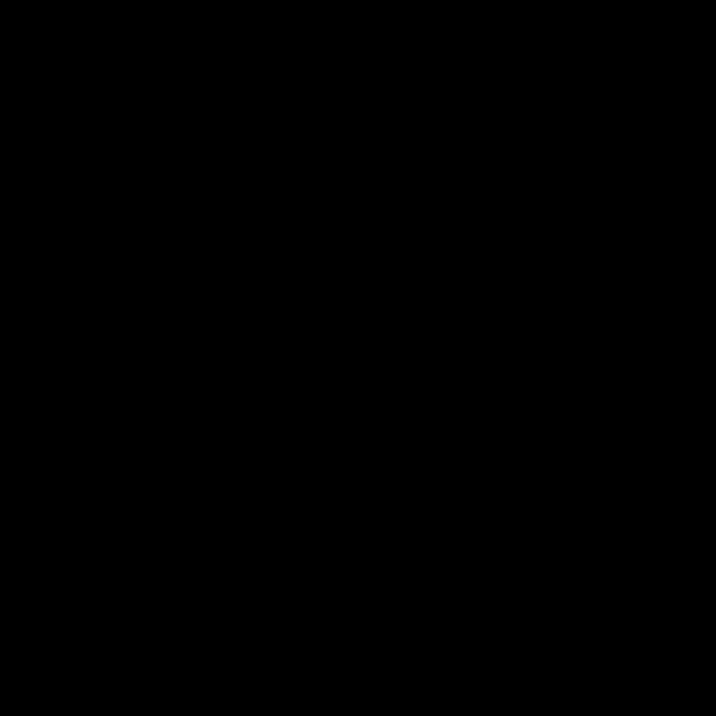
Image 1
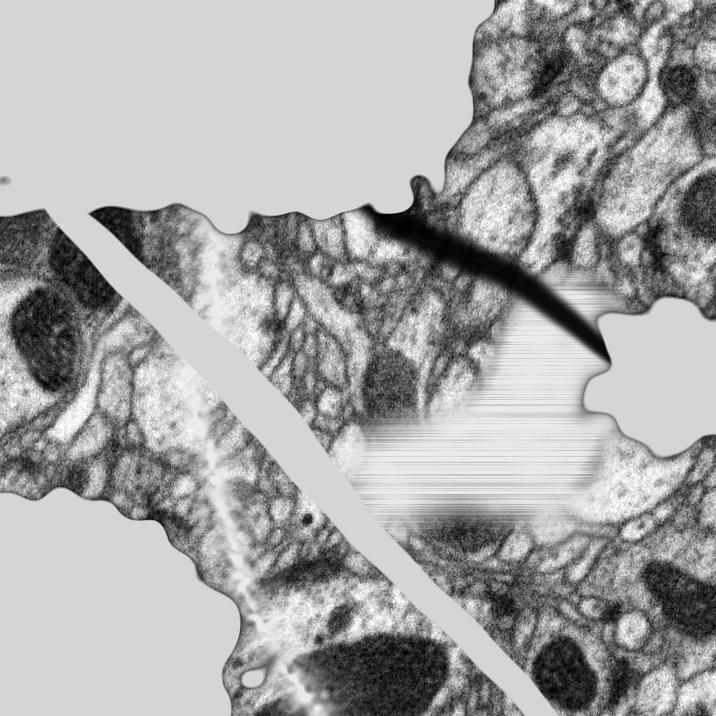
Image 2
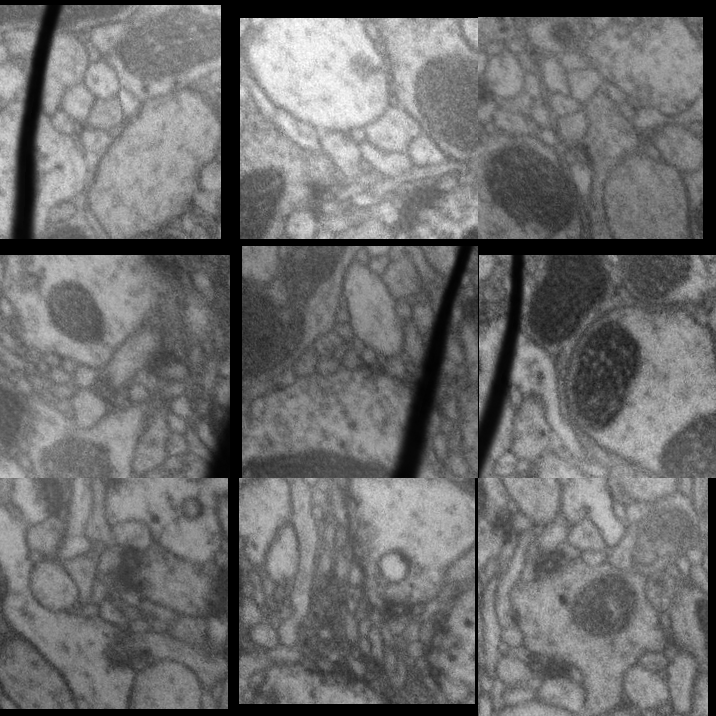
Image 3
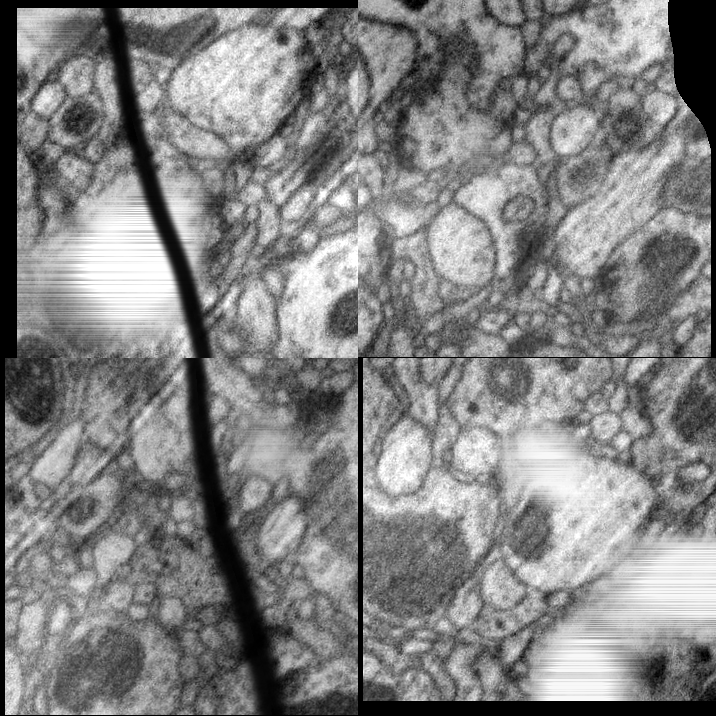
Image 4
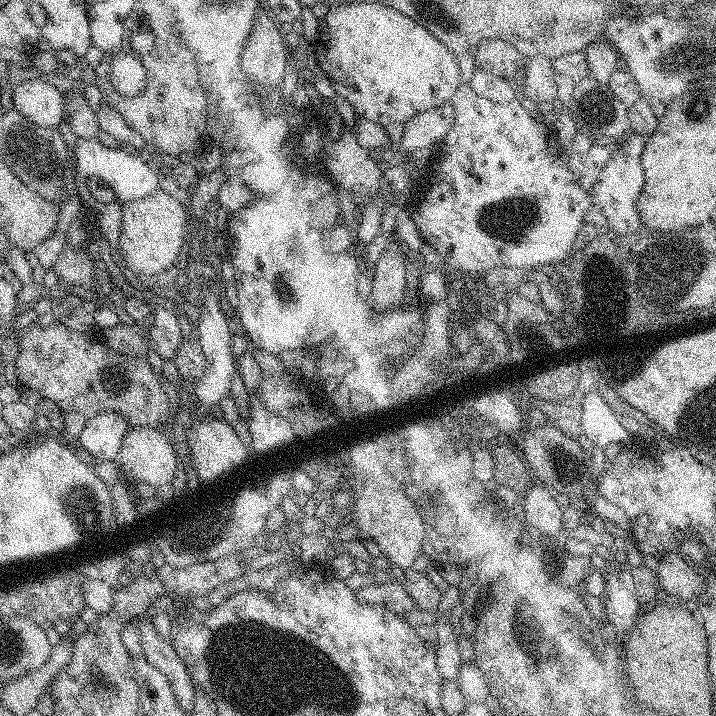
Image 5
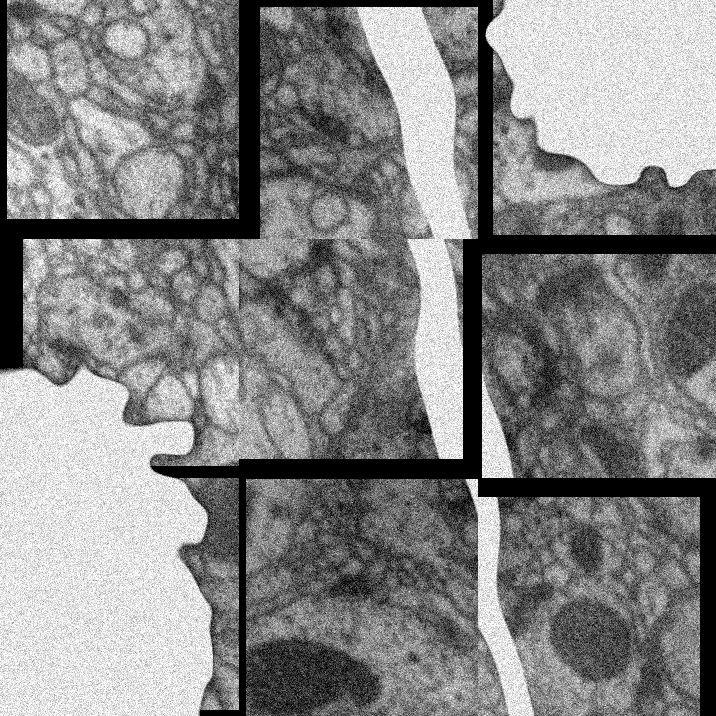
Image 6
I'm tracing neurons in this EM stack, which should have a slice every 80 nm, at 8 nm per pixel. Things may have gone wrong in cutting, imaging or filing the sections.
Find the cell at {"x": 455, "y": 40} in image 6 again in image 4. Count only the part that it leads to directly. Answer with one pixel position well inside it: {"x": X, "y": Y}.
{"x": 241, "y": 87}

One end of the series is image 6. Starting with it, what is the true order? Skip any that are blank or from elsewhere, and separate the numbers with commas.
6, 5, 4, 2, 3

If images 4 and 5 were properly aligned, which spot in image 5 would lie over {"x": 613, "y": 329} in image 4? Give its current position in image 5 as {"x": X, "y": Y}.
{"x": 7, "y": 312}

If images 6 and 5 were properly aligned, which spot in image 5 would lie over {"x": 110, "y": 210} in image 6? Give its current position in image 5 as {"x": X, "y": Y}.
{"x": 106, "y": 260}

